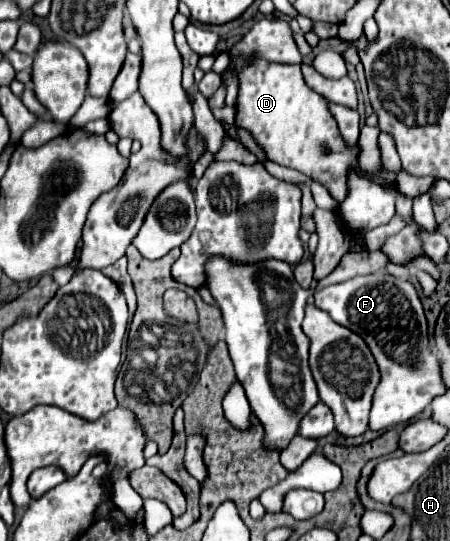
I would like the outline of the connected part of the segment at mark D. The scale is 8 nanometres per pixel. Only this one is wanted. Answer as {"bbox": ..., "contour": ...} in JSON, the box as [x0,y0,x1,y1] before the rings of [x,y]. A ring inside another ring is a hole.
{"bbox":[237,60,357,202],"contour":[[[255,60],[239,72],[239,80],[237,124],[251,130],[269,160],[311,176],[341,202],[347,196],[347,168],[357,162],[357,150],[345,146],[329,102],[305,84],[301,66]]]}

